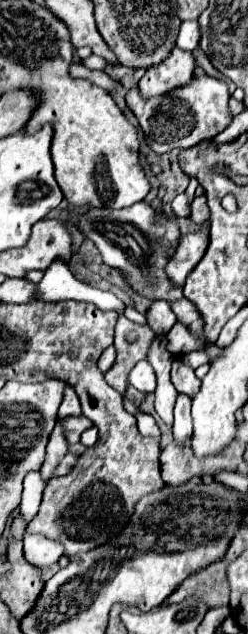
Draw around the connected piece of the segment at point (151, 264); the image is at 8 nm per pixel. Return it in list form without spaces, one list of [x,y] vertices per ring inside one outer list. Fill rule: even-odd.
[[[139,201],[121,211],[89,209],[89,213],[79,219],[79,231],[97,245],[105,265],[117,269],[125,277],[129,291],[153,301],[159,299],[169,301],[173,313],[181,323],[191,327],[191,331],[197,335],[199,331],[203,331],[203,319],[197,313],[197,309],[189,303],[189,299],[185,299],[183,287],[175,287],[165,273],[167,259],[171,253],[175,253],[175,247],[179,245],[181,239],[181,229],[175,219],[169,219],[165,213],[161,213],[159,217],[151,205]],[[135,231],[141,233],[141,237],[135,235]]]

